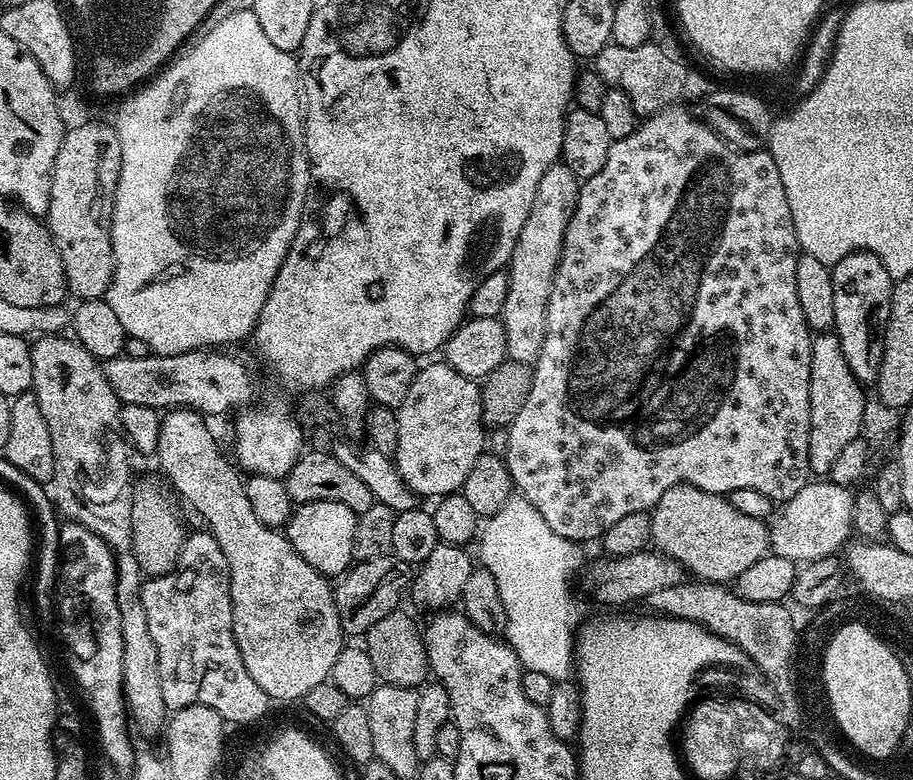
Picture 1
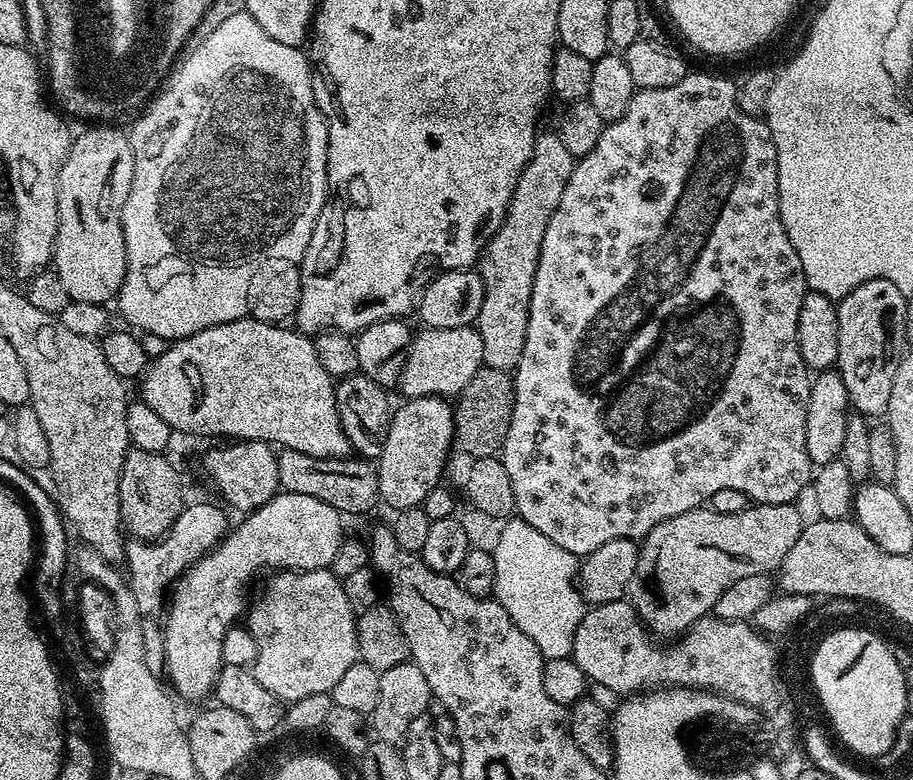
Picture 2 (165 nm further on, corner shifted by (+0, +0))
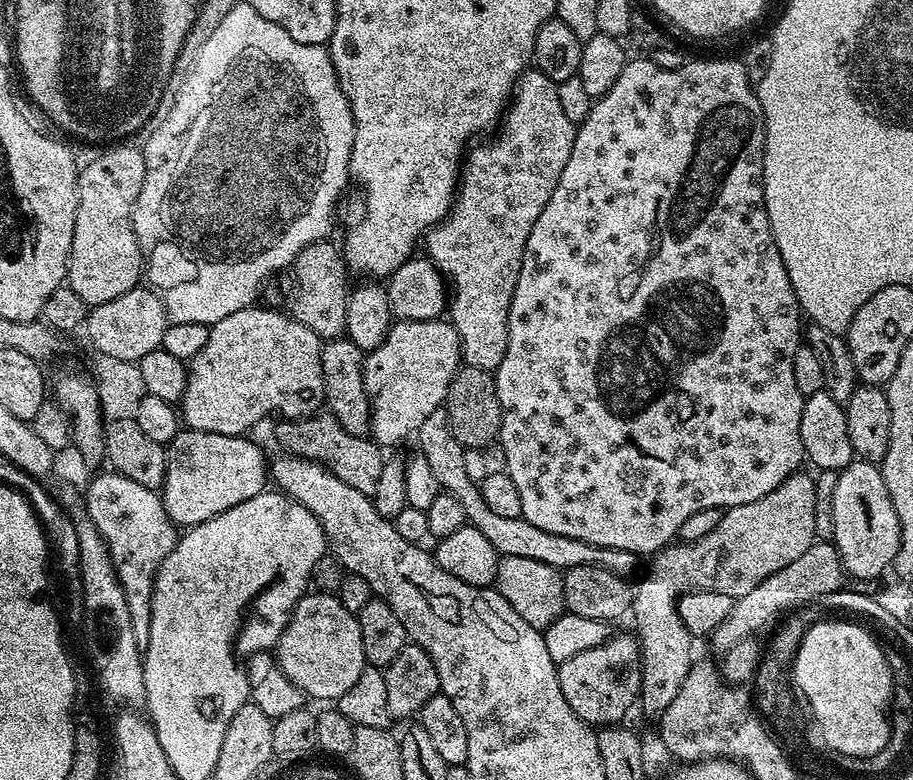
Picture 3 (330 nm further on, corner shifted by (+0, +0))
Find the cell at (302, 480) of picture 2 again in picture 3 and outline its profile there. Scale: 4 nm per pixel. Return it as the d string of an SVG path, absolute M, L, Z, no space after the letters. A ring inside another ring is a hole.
M313 414L299 418L284 418L276 428L276 440L283 451L303 460L313 460L332 471L346 486L354 486L362 494L372 496L378 490L378 477L386 459L385 449L368 436L350 434L331 414Z

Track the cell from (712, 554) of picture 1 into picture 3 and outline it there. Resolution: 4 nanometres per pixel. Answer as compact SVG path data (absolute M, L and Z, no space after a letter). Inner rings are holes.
M793 474L781 482L770 494L758 498L754 502L739 504L725 511L722 522L706 534L706 538L698 538L687 542L673 542L660 549L651 557L652 565L648 573L635 585L632 594L631 619L636 619L634 635L640 642L640 699L638 708L652 718L659 718L666 706L674 702L678 690L682 690L682 682L686 682L686 674L690 674L694 663L692 644L694 638L680 617L678 601L685 592L697 588L715 588L718 594L730 594L733 598L746 594L758 586L770 574L790 566L794 558L806 554L817 539L816 527L816 481L810 475Z

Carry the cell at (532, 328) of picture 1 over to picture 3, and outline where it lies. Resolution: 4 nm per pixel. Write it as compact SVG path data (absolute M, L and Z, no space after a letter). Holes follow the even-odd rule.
M525 72L498 125L497 136L485 144L473 143L467 149L450 215L426 233L427 259L434 261L450 281L450 322L460 335L462 360L467 367L494 370L506 354L510 302L514 298L526 238L530 238L538 214L546 210L546 202L550 202L550 194L554 194L566 162L570 162L576 129L577 125L562 114L555 82L541 72Z

